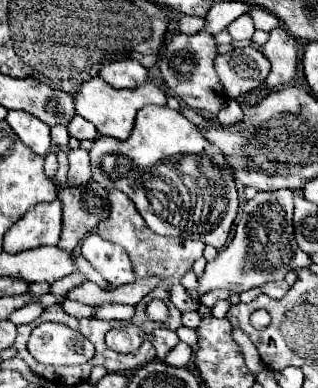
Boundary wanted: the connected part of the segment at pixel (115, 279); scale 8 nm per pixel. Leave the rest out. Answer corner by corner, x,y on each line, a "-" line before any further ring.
91,232
83,244
81,244
81,254
91,262
91,266
113,286
125,286
135,280
131,260
127,252
113,242
103,240
95,232

